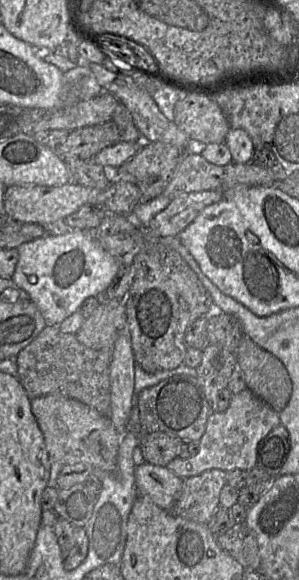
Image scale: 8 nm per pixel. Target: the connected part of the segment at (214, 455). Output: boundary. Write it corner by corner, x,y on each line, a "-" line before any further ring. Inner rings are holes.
245,388
232,396
230,404
224,412
213,411
210,414
205,432
199,440
197,454
185,459
176,457
166,467
182,479
197,476
211,469
226,472
235,469
250,471
257,465
258,444
280,424
279,413
255,396
248,388

